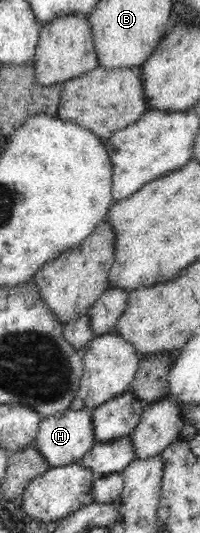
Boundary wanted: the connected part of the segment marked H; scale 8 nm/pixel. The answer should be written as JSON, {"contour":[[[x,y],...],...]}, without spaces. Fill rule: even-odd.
{"contour":[[[86,408],[80,410],[65,410],[54,415],[42,417],[35,447],[45,457],[51,467],[65,466],[80,462],[86,452],[96,443],[91,411]]]}

